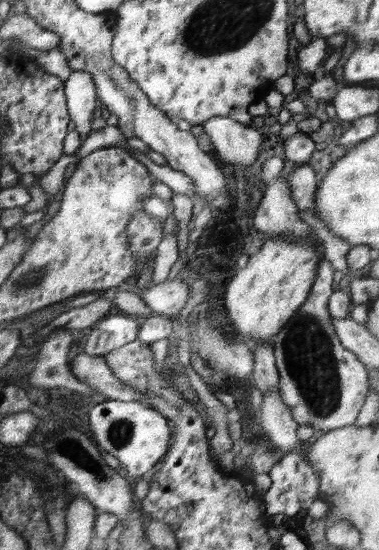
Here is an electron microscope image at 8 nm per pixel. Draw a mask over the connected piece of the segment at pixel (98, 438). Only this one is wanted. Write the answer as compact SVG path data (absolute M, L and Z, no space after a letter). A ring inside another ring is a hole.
M108 398L89 412L90 436L104 454L117 458L127 471L127 477L143 476L165 456L172 436L167 418L141 401L124 402Z

